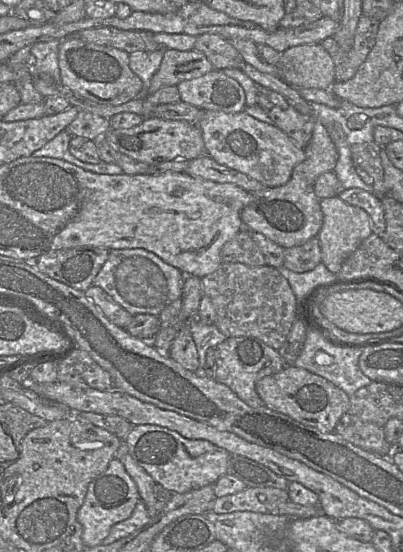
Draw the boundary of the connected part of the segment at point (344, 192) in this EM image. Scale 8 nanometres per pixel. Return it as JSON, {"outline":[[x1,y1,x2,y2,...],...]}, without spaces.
{"outline":[[360,188,340,189,337,196,346,203,363,209,370,217,372,233,382,237,385,218,381,198]]}

